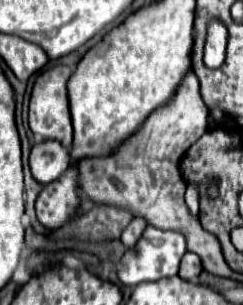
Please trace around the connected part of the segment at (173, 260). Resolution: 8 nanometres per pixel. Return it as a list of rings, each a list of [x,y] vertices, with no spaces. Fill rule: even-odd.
[[[146,226],[144,234],[140,238],[140,244],[136,244],[136,250],[132,250],[132,254],[128,254],[128,250],[126,250],[126,254],[122,256],[124,268],[118,270],[118,280],[126,286],[136,286],[140,282],[176,276],[184,254],[186,254],[186,236],[182,232],[158,230],[154,226]]]

